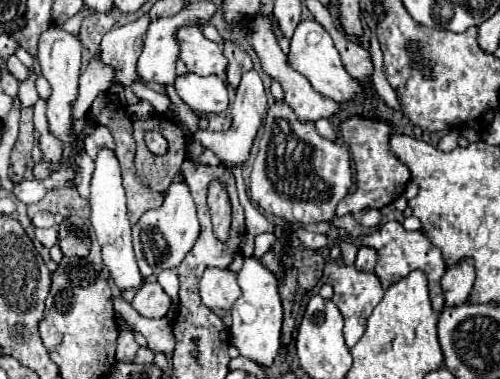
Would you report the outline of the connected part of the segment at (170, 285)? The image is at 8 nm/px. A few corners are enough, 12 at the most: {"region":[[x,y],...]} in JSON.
{"region":[[175,269],[159,273],[159,285],[177,301],[179,277]]}

